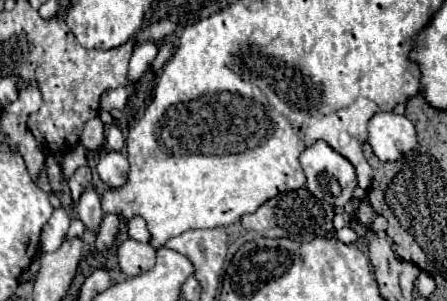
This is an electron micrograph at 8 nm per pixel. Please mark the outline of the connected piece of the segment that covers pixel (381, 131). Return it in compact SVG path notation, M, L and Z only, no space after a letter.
M393 112L375 114L369 120L369 144L381 162L395 162L417 144L415 126Z

